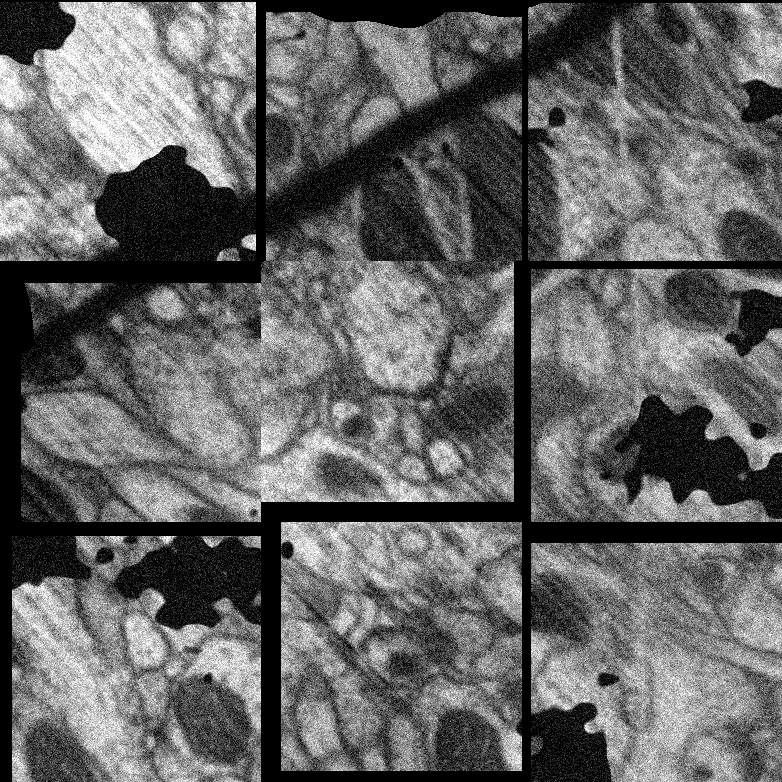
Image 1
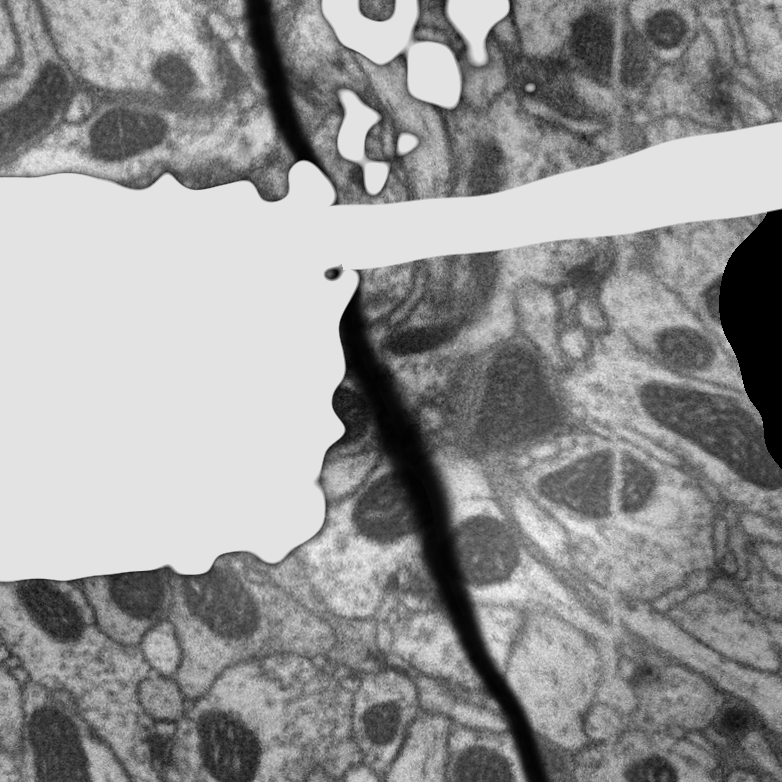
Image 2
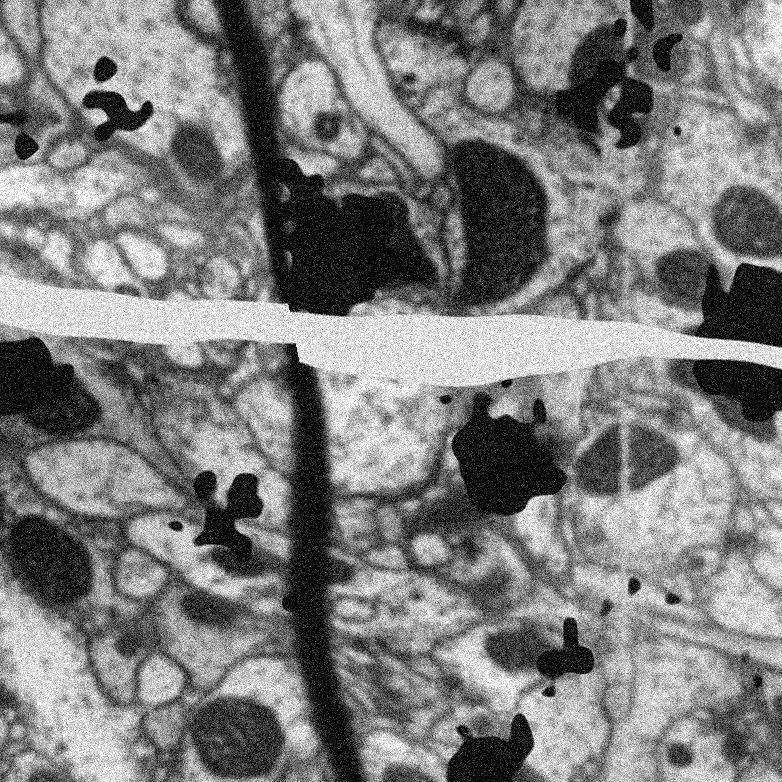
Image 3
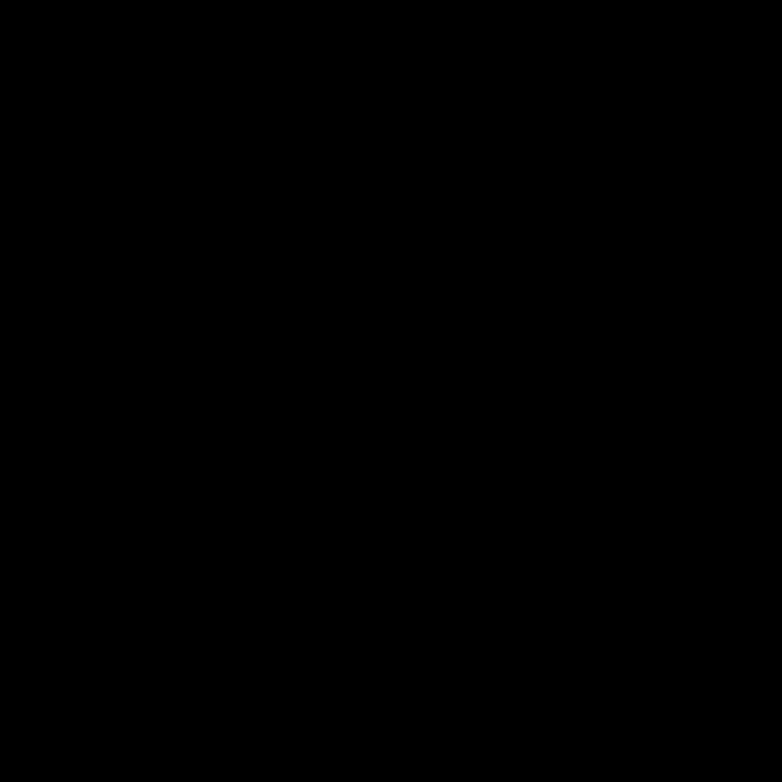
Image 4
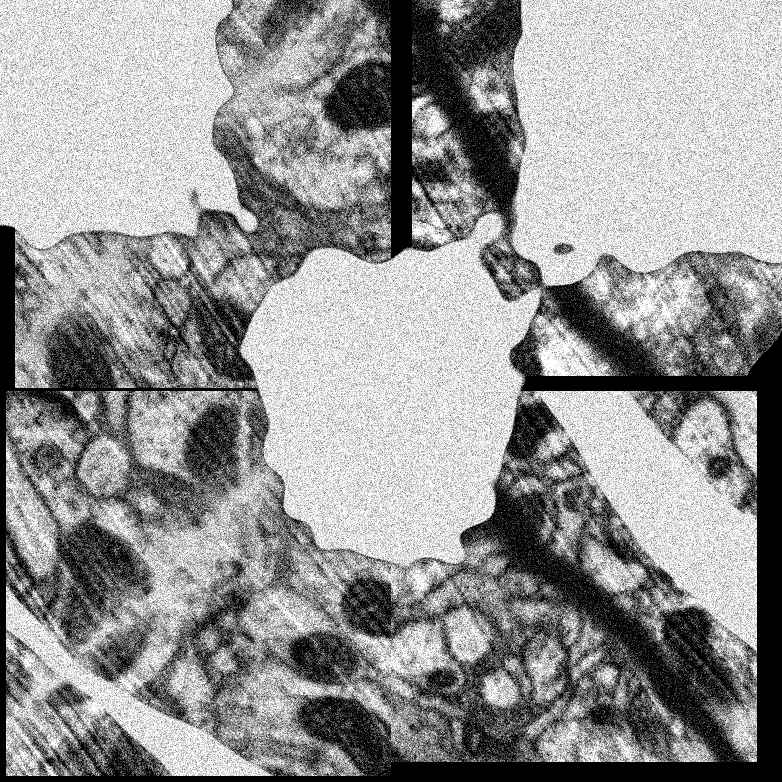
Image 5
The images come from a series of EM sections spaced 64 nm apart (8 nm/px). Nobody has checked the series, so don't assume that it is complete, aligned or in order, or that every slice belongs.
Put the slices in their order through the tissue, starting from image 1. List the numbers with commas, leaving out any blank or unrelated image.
1, 3, 5, 2

